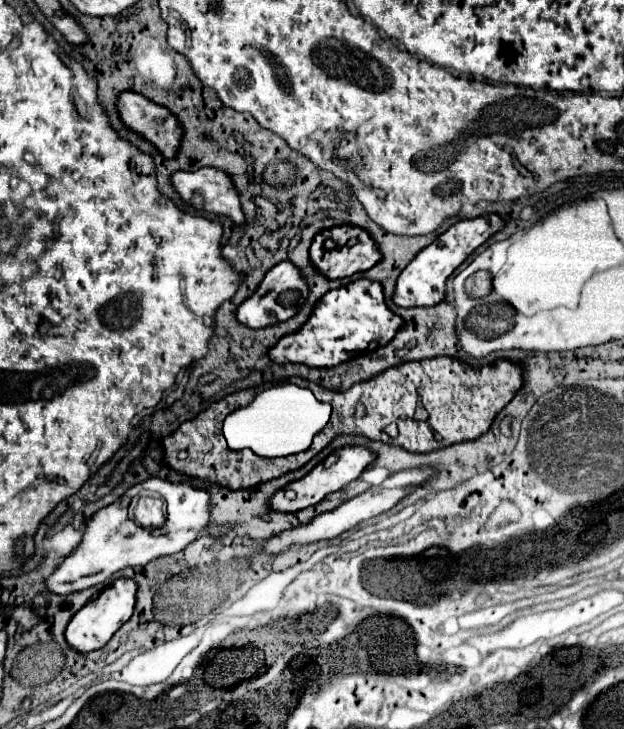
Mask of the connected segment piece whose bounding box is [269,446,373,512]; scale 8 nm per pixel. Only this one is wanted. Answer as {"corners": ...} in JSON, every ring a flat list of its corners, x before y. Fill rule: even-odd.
{"corners":[[345,446,341,450,335,452,337,454,337,462,331,464,331,466,323,466,323,464,317,464,307,476,303,476,301,480,295,480,295,482,289,482,285,488,277,490,271,500,269,500,269,510,275,510,275,512,297,512,297,510,303,510,307,506,313,506,317,502,321,502,329,492,337,492,341,490,347,482,359,478,359,474,365,470,365,466,373,460,373,452,369,452,367,448,361,448,361,446]]}

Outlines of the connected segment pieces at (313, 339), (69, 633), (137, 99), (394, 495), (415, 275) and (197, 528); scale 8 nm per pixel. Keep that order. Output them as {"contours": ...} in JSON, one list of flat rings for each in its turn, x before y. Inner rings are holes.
{"contours":[[[361,278,347,286,327,292,309,314,307,322,291,334,285,334,273,348,269,348,267,356,275,364,305,364,315,368,333,368,351,358,355,352,367,350,371,342,385,346,403,324,399,316,395,316,383,298,381,284]],[[119,578,115,582,111,582,105,590,101,590,99,594,95,594,69,622,67,630,65,630,65,640,67,644,75,650,75,652,91,652,97,650,101,646,105,646,111,636,131,618,133,614,133,606,135,606,135,594,137,594,137,584,133,580,125,580]],[[125,90,117,98,117,112,129,130,151,142,165,158,175,156,181,140,181,126,167,108,153,104,137,92]],[[423,468,423,470,401,470,401,472,395,472,391,474,383,484,379,486,371,486,369,490,361,492,359,496,343,502,341,506,337,506,335,510,331,512,323,512,323,514,317,514,311,522,307,524,299,524,295,528,289,528,289,530,283,530,267,540,261,542,261,552,267,554,267,556,277,556,281,552,285,552,287,548,291,546,307,546,307,544,315,544,315,542,321,542,321,540,331,540,331,538,337,538,339,534,355,528,359,522,363,520,369,520,369,518,375,518,383,512,387,512,389,508,393,508,405,494,409,494,409,490,417,484,423,484,429,476,433,474,431,468]],[[497,214,491,216,479,216,471,220,461,220,453,224,447,232,437,236,429,246,425,246,399,274,397,286,393,292,393,302,397,306,409,308,409,306,433,306,443,300,445,294,445,280,453,274,453,270,477,248,481,246,489,236,493,236,497,230,503,228,503,220]],[[149,478,141,484,129,488,117,502,101,508,83,524,83,536,77,548,55,568,55,572,45,580,45,588,51,594,67,596,73,592,81,592,95,584,105,582,111,574,127,568,127,566,145,566,149,560,165,554,175,554,183,550,189,542,193,542,207,526,209,520,209,494,205,490,197,490,189,484,173,484,161,478],[141,490,161,490,161,496,167,502,167,520,161,528,143,528,135,524,129,514,129,502]]]}

